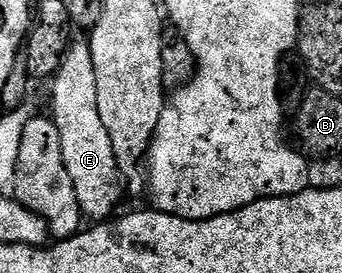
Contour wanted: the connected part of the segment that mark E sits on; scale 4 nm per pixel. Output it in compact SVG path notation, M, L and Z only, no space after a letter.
M74 41L65 51L65 59L52 79L53 85L53 123L59 128L59 140L63 144L63 164L67 164L67 172L71 176L71 184L75 184L75 196L79 196L79 208L82 215L89 220L109 220L118 213L117 205L121 197L126 197L125 180L115 160L115 148L111 148L111 136L107 136L107 128L103 128L103 119L99 117L97 103L97 85L95 84L95 64L91 56L88 41Z

